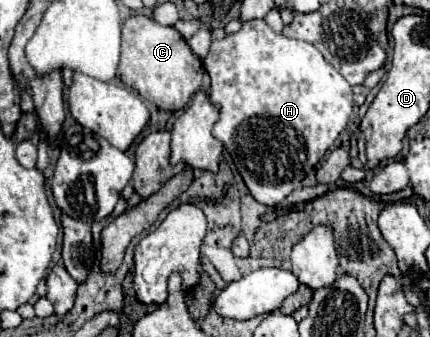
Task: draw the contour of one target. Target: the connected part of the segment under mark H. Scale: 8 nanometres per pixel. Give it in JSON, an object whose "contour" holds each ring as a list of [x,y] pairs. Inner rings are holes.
{"contour":[[[250,20],[238,32],[214,40],[204,58],[204,68],[212,78],[210,100],[220,106],[220,118],[212,130],[214,136],[222,140],[232,154],[250,194],[260,204],[278,206],[292,190],[302,186],[306,174],[324,158],[326,150],[346,128],[354,108],[350,84],[330,68],[314,44],[286,38],[274,32],[264,20]]]}

